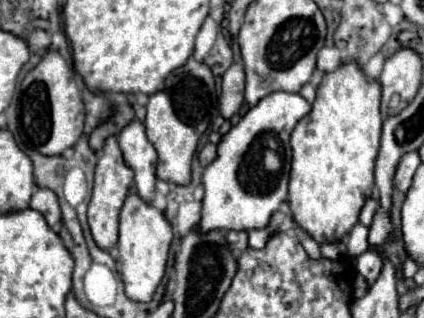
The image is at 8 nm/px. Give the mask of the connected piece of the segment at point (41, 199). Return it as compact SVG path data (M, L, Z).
M39 187L35 189L33 197L31 197L31 209L43 213L45 221L55 227L57 223L61 223L61 207L59 207L59 197L55 195L55 191Z

